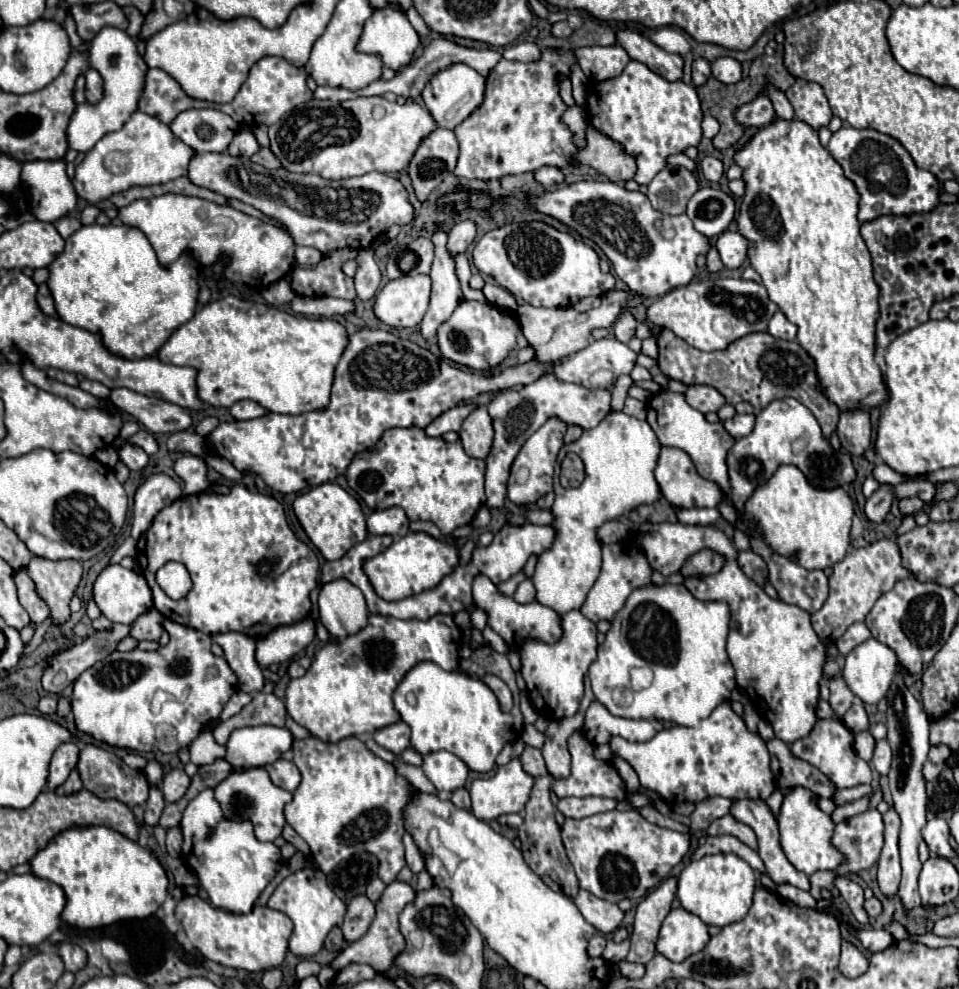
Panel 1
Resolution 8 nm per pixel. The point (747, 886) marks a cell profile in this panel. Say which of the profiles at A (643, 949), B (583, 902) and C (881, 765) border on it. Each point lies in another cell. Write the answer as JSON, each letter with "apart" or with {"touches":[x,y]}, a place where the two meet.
{"A":{"touches":[677,887]},"B":"apart","C":"apart"}

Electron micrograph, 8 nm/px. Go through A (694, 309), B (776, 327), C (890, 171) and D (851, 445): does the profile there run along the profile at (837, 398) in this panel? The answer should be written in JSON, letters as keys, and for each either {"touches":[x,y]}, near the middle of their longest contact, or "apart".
{"A":{"touches":[768,296]},"B":{"touches":[790,321]},"C":{"touches":[849,180]},"D":{"touches":[853,410]}}

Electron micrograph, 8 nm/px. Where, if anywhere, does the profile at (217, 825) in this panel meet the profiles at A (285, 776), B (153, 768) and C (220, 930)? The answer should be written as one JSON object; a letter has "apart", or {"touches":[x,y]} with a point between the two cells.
{"A":"apart","B":"apart","C":{"touches":[236,912]}}

